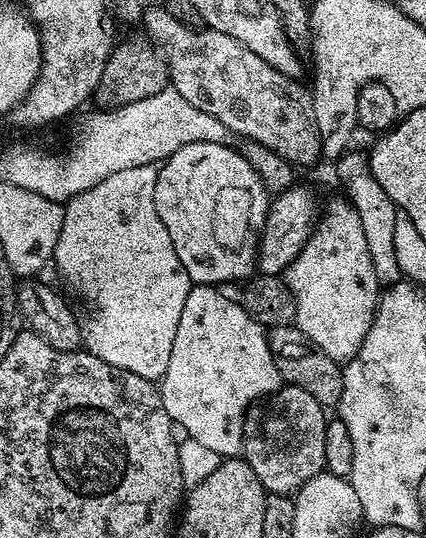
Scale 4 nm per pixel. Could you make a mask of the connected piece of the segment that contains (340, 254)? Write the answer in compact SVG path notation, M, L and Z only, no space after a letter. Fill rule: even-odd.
M339 197L332 200L327 207L325 204L310 239L296 257L296 261L292 261L292 265L286 270L284 278L298 303L297 327L316 346L324 349L328 357L349 361L368 337L368 329L374 320L380 298L380 284L376 269L372 269L372 256L368 253L368 240L364 238L364 225L360 225L360 213L356 213L349 199Z

